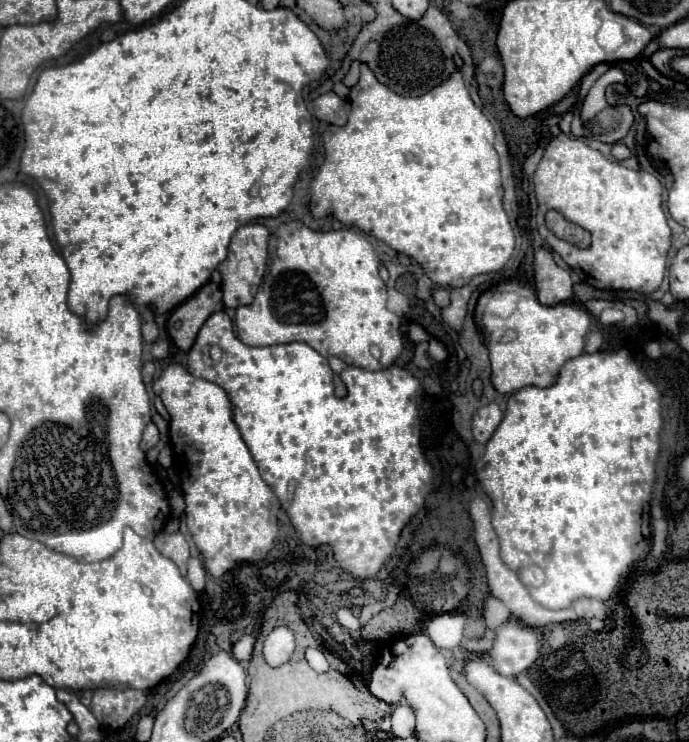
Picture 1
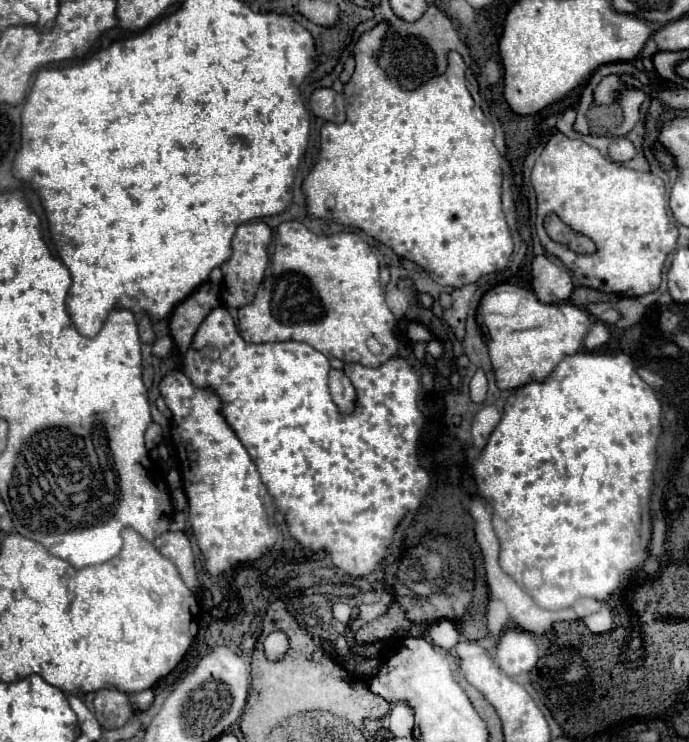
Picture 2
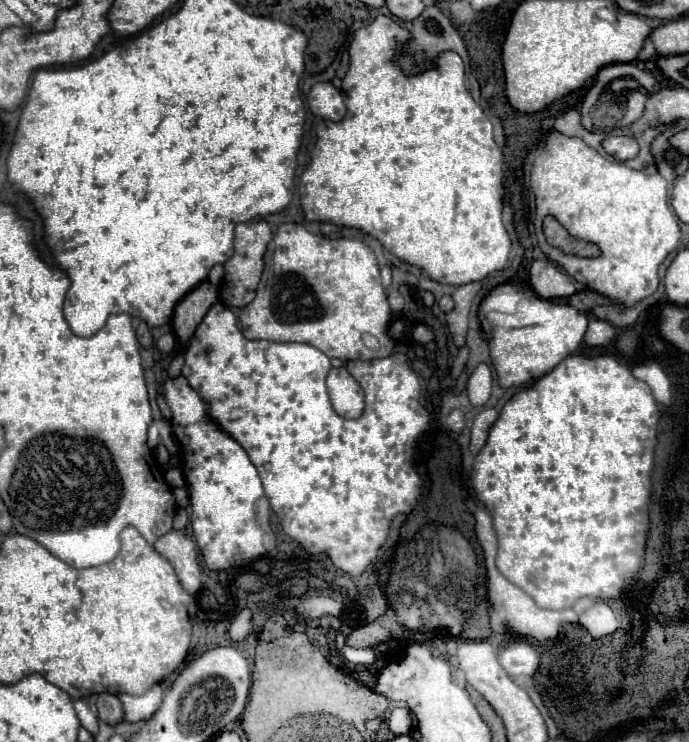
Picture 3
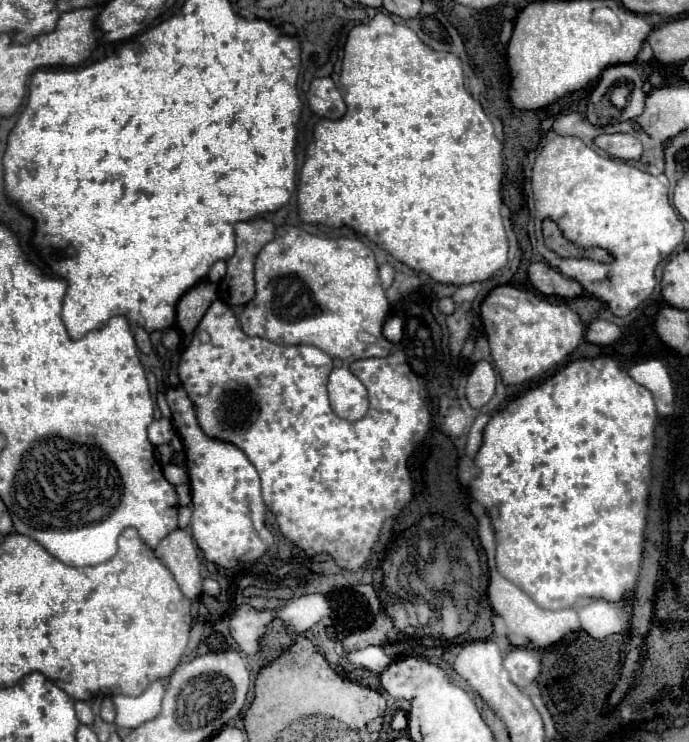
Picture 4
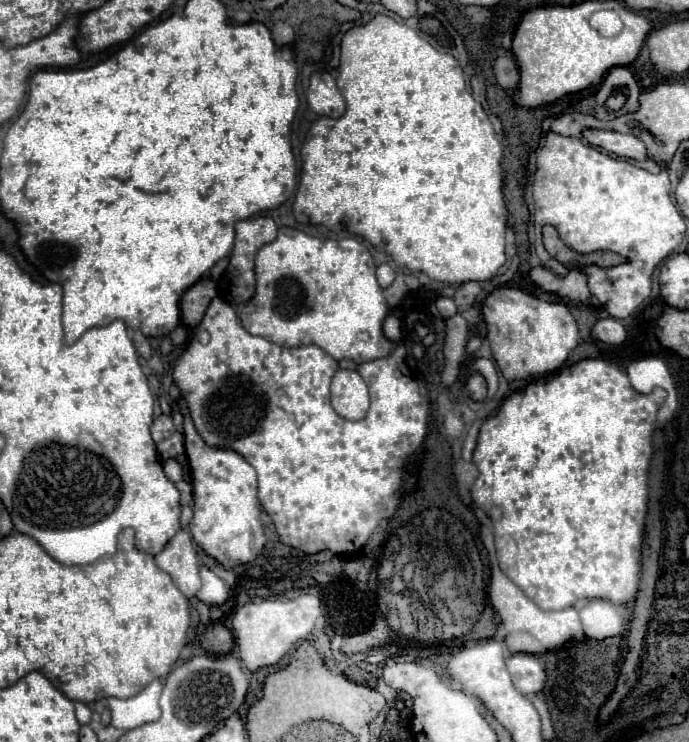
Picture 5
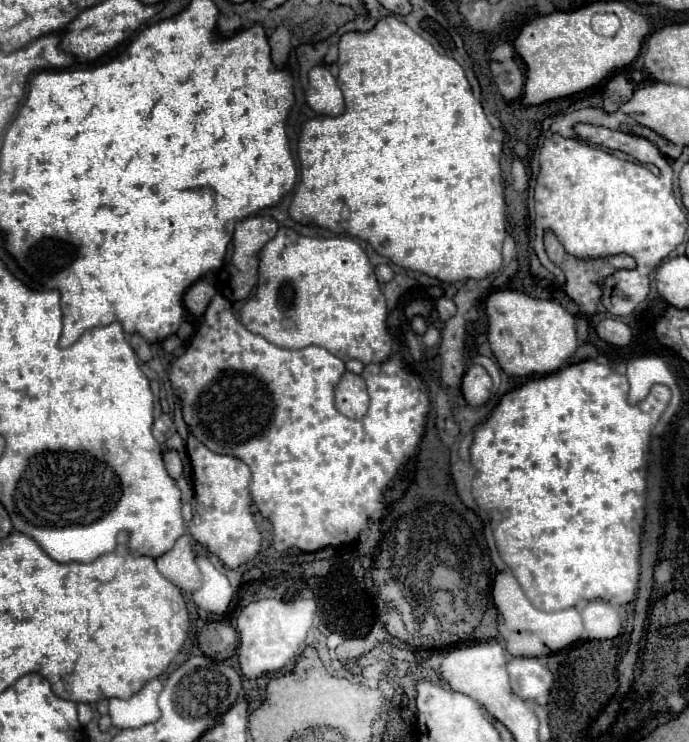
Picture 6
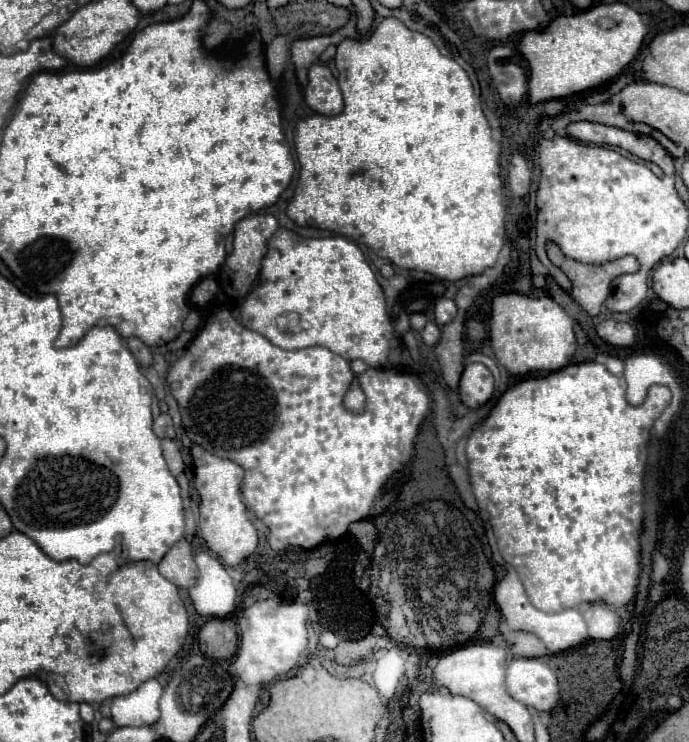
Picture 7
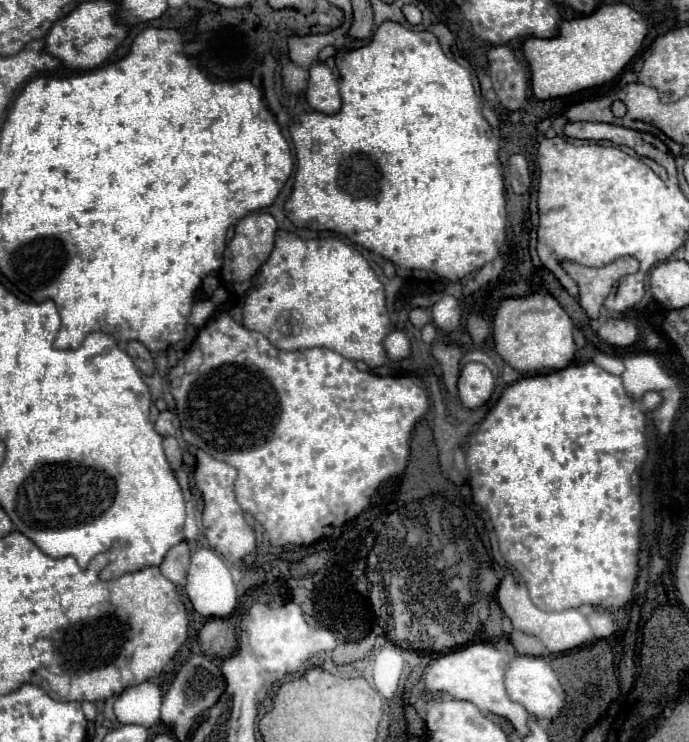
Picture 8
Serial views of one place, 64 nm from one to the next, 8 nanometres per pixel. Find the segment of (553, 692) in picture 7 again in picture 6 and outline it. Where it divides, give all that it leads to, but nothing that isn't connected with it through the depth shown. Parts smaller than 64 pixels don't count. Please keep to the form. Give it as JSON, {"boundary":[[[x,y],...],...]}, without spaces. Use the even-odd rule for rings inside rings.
{"boundary":[[[512,658],[508,662],[510,688],[522,700],[534,704],[548,704],[554,676],[548,666],[538,658]]]}

